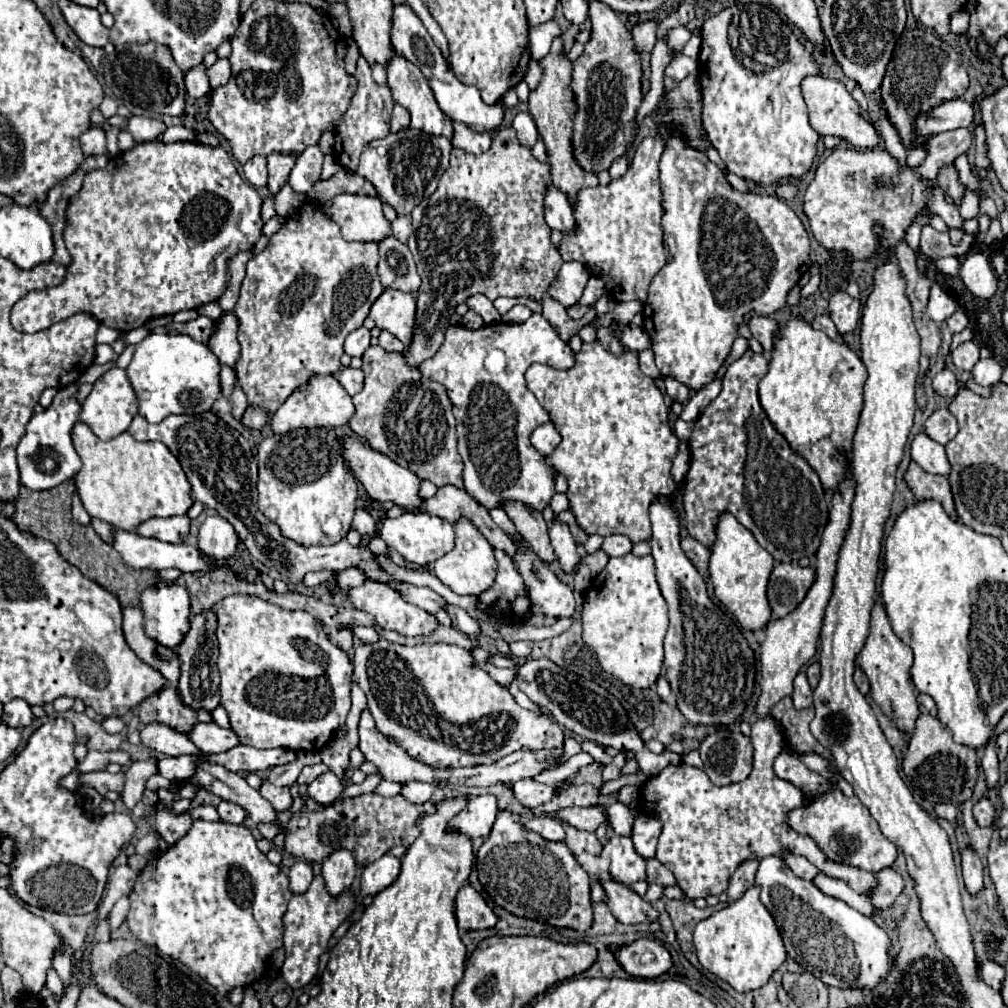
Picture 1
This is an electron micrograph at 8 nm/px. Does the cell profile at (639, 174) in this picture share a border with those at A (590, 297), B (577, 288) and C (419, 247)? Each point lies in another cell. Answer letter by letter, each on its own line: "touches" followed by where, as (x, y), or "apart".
A: touches (601, 280)
B: touches (582, 263)
C: touches (560, 255)

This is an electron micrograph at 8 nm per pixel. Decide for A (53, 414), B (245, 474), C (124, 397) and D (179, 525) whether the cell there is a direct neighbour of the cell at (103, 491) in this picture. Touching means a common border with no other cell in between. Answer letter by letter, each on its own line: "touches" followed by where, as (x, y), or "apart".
A: touches (75, 449)
B: touches (171, 454)
C: touches (97, 436)
D: touches (159, 517)

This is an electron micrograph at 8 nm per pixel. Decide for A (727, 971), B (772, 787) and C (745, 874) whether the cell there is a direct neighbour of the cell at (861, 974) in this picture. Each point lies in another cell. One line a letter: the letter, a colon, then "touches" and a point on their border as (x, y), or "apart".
A: touches (773, 918)
B: touches (769, 856)
C: touches (756, 872)

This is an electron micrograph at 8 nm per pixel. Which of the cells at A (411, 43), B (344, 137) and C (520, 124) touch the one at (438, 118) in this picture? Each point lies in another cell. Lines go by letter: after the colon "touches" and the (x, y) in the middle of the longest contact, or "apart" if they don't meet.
A: touches (427, 84)
B: touches (391, 93)
C: apart

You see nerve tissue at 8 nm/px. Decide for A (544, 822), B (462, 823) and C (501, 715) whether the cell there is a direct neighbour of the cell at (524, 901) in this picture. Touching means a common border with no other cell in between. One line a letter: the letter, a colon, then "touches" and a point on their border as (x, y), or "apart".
A: touches (540, 835)
B: touches (492, 826)
C: apart

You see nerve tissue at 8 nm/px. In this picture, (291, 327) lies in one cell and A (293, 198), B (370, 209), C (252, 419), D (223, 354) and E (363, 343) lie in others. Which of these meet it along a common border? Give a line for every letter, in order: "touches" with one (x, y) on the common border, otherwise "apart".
A: touches (296, 210)
B: touches (341, 231)
C: touches (260, 408)
D: touches (236, 337)
E: touches (347, 335)

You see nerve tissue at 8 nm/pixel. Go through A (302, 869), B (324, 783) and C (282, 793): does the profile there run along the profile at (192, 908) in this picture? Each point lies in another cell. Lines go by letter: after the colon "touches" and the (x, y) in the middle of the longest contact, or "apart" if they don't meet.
A: touches (289, 882)
B: apart
C: apart

